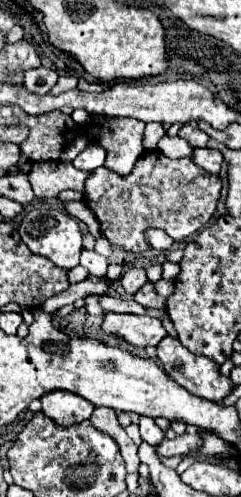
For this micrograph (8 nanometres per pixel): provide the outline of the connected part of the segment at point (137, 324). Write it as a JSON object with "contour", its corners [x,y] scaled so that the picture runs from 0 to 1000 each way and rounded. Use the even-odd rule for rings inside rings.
{"contour":[[[440,628],[415,668],[440,676],[498,676],[515,688],[581,700],[647,696],[689,676],[689,664],[656,640],[490,628]]]}

